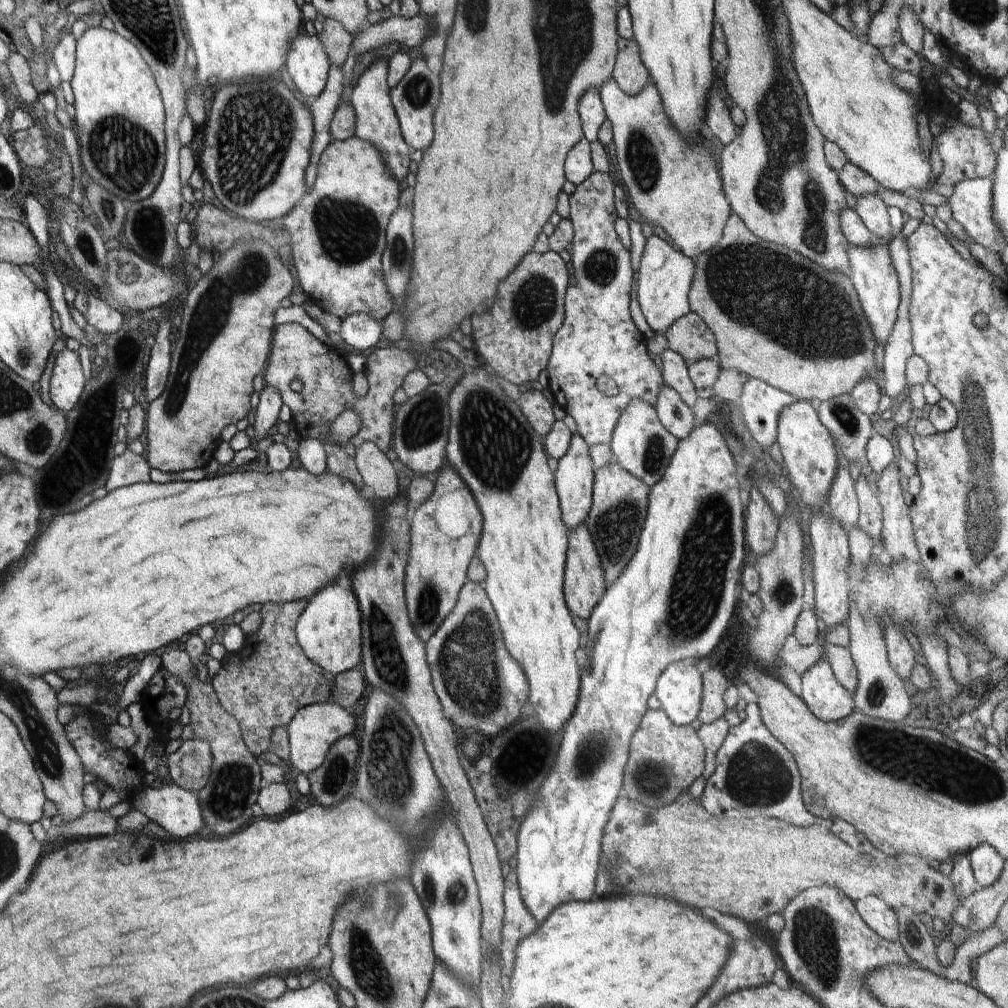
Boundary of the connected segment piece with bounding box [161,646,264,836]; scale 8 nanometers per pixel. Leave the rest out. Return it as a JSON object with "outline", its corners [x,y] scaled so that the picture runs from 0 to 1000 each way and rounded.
{"outline":[[[168,641],[160,650],[160,657],[164,665],[167,665],[169,669],[175,669],[175,673],[179,673],[185,679],[187,692],[185,692],[184,700],[188,704],[188,717],[192,721],[192,732],[206,734],[210,750],[212,750],[208,774],[195,787],[202,815],[204,819],[208,819],[208,823],[214,829],[226,829],[234,825],[236,821],[248,817],[252,812],[250,800],[255,798],[256,788],[262,778],[259,773],[258,759],[240,733],[236,714],[228,710],[218,699],[211,681],[208,678],[198,677],[196,672],[190,673],[188,665],[190,665],[191,657],[188,651],[183,645],[176,644],[175,641]]]}

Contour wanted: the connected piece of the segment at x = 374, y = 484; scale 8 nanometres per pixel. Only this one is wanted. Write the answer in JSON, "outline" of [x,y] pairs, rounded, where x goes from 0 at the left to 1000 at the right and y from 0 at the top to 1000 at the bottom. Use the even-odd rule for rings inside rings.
{"outline":[[[361,438],[353,444],[352,462],[368,491],[379,496],[393,494],[397,487],[388,451],[377,448],[367,438]]]}

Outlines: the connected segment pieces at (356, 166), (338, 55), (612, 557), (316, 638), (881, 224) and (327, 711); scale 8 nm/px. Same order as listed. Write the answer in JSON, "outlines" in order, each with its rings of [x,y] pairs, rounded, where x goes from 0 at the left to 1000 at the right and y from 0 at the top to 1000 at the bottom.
{"outlines":[[[[353,135],[343,140],[330,138],[317,155],[315,175],[310,188],[277,219],[288,232],[289,255],[299,289],[307,292],[310,300],[317,306],[339,318],[355,310],[369,312],[373,317],[381,317],[393,310],[381,280],[378,255],[383,246],[385,220],[396,204],[397,192],[396,181],[389,177],[381,157],[371,145],[367,145],[367,141],[361,141]]],[[[323,18],[320,24],[321,30],[313,38],[319,42],[328,65],[339,67],[350,46],[350,35],[345,34],[337,22],[327,18]]],[[[611,459],[589,468],[587,501],[580,518],[595,552],[601,583],[613,575],[613,571],[619,567],[632,548],[634,533],[641,517],[644,489],[645,485],[641,480],[625,468],[621,469]]],[[[326,579],[305,594],[304,603],[293,624],[296,640],[302,650],[315,659],[327,673],[350,665],[357,659],[359,609],[350,585]]],[[[859,192],[849,196],[848,210],[864,233],[874,239],[882,239],[884,222],[880,204],[871,192]]],[[[313,697],[298,702],[290,715],[285,719],[288,732],[288,756],[298,766],[304,768],[314,764],[323,753],[327,740],[341,730],[350,730],[352,713],[335,698]]]]}

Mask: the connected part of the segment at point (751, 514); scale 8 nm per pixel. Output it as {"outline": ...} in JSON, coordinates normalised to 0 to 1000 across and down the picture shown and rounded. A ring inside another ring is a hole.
{"outline":[[[747,481],[744,498],[739,504],[739,538],[749,550],[762,550],[768,544],[772,526],[773,514],[770,514],[764,500]]]}

